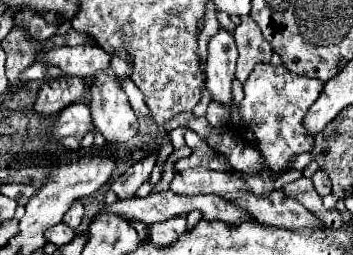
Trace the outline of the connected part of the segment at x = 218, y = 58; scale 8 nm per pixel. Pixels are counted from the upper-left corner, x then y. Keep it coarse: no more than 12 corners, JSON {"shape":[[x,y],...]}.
{"shape":[[223,26],[209,40],[205,66],[213,100],[229,104],[237,46]]}

